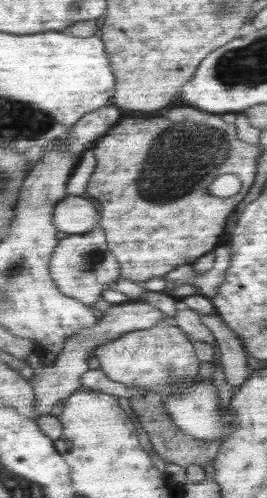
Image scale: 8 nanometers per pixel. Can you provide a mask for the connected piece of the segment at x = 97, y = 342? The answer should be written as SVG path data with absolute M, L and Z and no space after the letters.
M143 301L112 304L107 310L107 314L100 316L93 327L79 330L79 332L67 338L61 354L57 356L51 365L44 365L38 356L34 354L30 355L26 362L31 369L34 370L34 374L28 380L35 397L34 413L37 416L50 414L51 409L53 409L55 405L72 397L81 389L81 377L85 372L90 370L88 359L91 359L91 356L96 355L95 351L97 350L97 347L109 343L109 341L113 341L113 339L117 339L117 337L123 335L123 333L151 327L163 320L165 315L166 314L163 313L163 311L159 311L157 307L153 307Z

